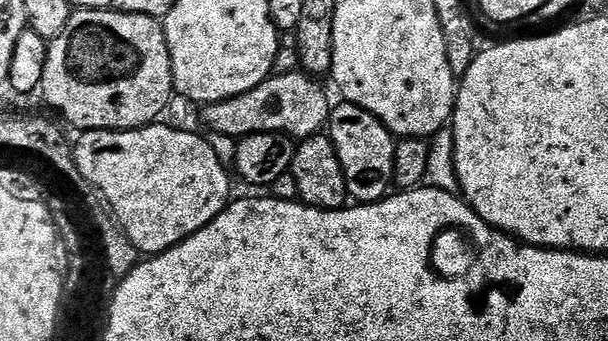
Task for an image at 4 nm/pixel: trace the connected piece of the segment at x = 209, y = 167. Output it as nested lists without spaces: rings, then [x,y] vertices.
[[[162,124],[145,125],[142,129],[87,129],[77,134],[78,142],[75,140],[72,145],[74,162],[80,175],[84,175],[84,179],[88,179],[88,183],[92,183],[92,187],[96,187],[102,193],[102,197],[114,215],[114,220],[122,226],[122,232],[125,233],[126,238],[134,244],[139,254],[142,255],[166,253],[184,239],[196,235],[196,231],[200,231],[208,223],[212,223],[212,219],[220,216],[232,197],[230,194],[230,177],[226,174],[229,173],[227,166],[222,165],[220,159],[216,159],[216,151],[212,151],[209,140],[205,136],[201,137],[198,133],[189,133],[186,129],[173,129],[170,125]]]

